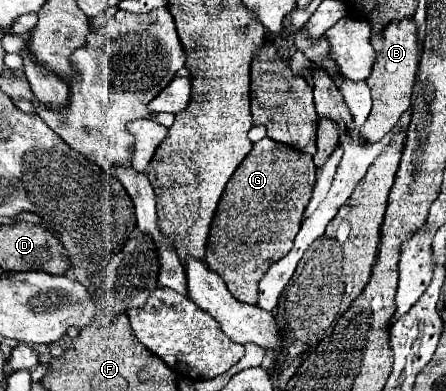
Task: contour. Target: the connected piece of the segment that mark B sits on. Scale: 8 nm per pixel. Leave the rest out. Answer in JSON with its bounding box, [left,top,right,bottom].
[360,17,420,143]

